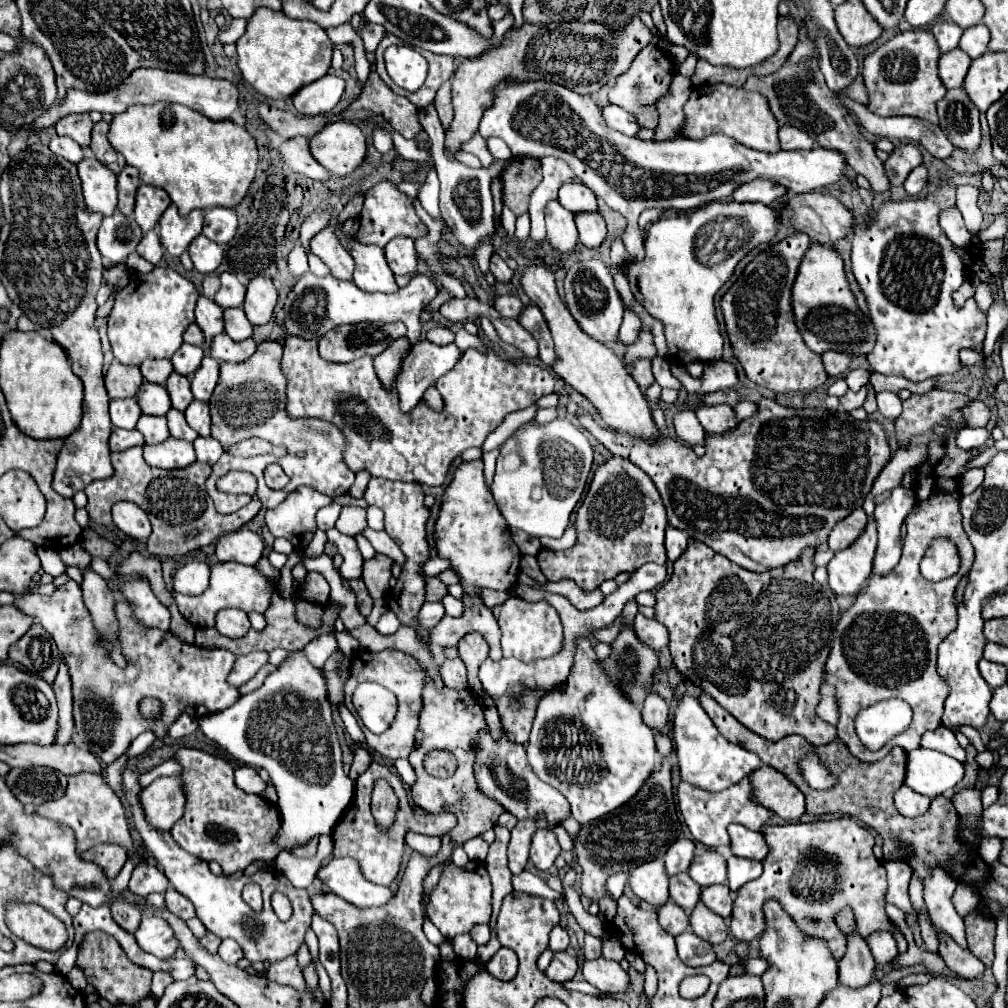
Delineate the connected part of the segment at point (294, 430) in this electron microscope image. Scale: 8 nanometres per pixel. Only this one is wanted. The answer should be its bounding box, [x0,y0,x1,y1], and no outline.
[206,340,356,514]

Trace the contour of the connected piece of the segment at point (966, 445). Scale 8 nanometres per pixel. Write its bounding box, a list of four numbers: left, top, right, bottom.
[956,428,990,450]

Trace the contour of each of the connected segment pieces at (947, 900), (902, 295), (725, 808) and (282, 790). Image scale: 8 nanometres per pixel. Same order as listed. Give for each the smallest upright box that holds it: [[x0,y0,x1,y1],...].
[[924,868,968,948],[852,174,986,382],[677,776,772,848],[200,650,354,852]]

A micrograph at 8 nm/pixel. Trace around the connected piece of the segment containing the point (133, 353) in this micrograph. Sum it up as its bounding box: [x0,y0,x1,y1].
[108,268,198,364]

